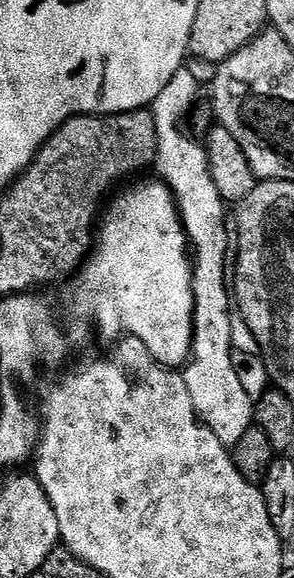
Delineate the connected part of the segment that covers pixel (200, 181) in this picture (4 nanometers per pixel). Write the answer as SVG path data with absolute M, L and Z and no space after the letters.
M181 67L174 75L174 79L170 79L170 83L166 83L166 87L162 87L160 94L152 100L150 111L154 115L154 131L158 131L158 151L154 169L155 172L160 172L157 173L159 180L163 181L174 195L180 212L180 222L184 224L190 253L194 258L192 290L196 310L192 324L192 356L183 370L186 391L190 391L190 400L194 403L194 411L199 415L202 424L210 427L210 431L214 431L214 435L218 435L218 439L224 445L231 447L238 443L238 439L242 439L242 435L246 435L248 429L253 428L254 402L246 395L231 358L233 347L230 305L233 298L228 297L226 289L226 277L230 270L230 263L226 259L226 219L230 213L222 195L218 195L218 187L214 187L214 179L210 179L208 150L203 144L198 145L192 139L193 134L190 132L190 118L199 93L200 85L196 82L195 75L188 70L188 67Z

